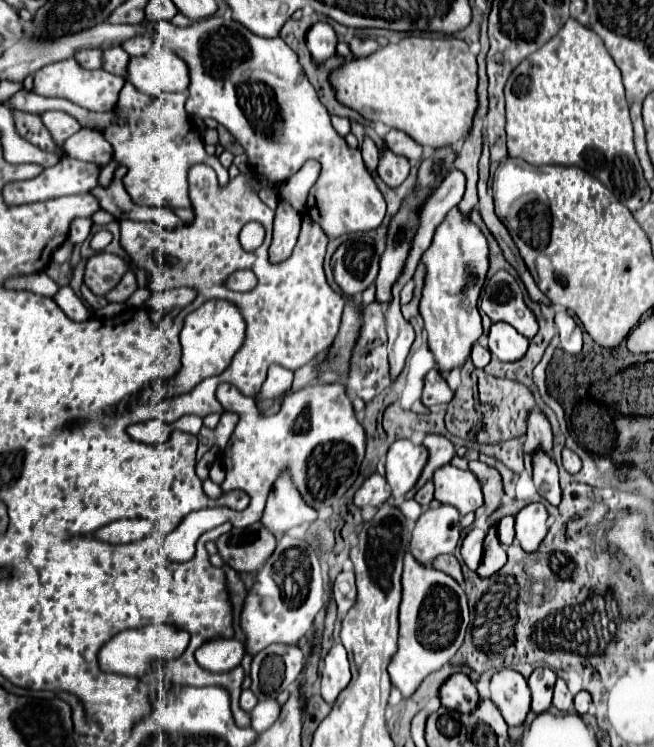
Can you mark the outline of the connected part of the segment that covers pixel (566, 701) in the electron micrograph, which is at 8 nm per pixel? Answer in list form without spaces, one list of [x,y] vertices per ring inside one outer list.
[[[558,679],[556,687],[554,687],[554,701],[552,701],[552,705],[556,709],[560,709],[560,711],[570,711],[574,707],[572,701],[574,701],[574,695],[568,691],[564,679]]]

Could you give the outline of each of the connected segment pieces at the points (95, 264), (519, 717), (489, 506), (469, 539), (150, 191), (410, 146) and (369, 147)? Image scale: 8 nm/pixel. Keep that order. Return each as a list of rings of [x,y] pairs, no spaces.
[[[96,253],[86,263],[84,283],[94,295],[106,295],[112,287],[118,285],[118,281],[128,271],[128,263],[124,257],[118,257],[114,253]]]
[[[514,669],[498,671],[492,677],[488,691],[490,691],[488,697],[500,709],[504,721],[510,727],[524,725],[526,715],[530,713],[532,691],[528,689],[526,679],[518,671]]]
[[[470,463],[470,469],[474,469],[474,473],[478,475],[482,491],[484,491],[484,505],[476,511],[476,517],[488,515],[500,505],[500,499],[504,495],[500,473],[496,469],[490,469],[490,467],[478,465],[478,463]]]
[[[474,527],[474,529],[470,529],[468,531],[468,535],[464,537],[464,541],[462,541],[462,559],[464,559],[464,563],[472,569],[472,571],[476,571],[478,569],[478,565],[480,565],[480,559],[482,559],[482,551],[484,551],[484,531],[482,529],[478,529],[478,527]]]
[[[168,93],[156,97],[150,105],[142,109],[114,107],[112,113],[116,115],[116,119],[104,129],[104,135],[98,129],[80,129],[64,143],[64,151],[68,151],[68,155],[74,159],[104,167],[112,161],[114,147],[114,161],[128,167],[128,173],[124,175],[124,189],[136,205],[172,209],[190,207],[186,173],[194,163],[206,163],[214,167],[220,187],[228,185],[230,177],[228,169],[222,167],[218,157],[204,151],[200,133],[196,133],[196,127],[190,123],[190,117],[184,109],[186,99],[186,93]]]
[[[390,129],[390,131],[384,135],[384,141],[386,141],[386,145],[388,145],[388,149],[390,149],[392,153],[402,155],[402,157],[408,157],[410,165],[420,163],[420,159],[422,159],[422,147],[420,147],[412,137],[408,137],[406,133]]]
[[[364,137],[360,149],[362,149],[362,159],[364,159],[368,171],[376,169],[376,167],[378,167],[378,161],[380,161],[380,155],[378,155],[378,147],[376,147],[376,143],[374,143],[370,137]]]

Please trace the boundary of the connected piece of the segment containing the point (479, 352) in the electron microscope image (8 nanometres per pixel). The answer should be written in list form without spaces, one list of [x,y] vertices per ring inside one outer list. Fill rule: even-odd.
[[[474,345],[472,347],[472,361],[474,361],[474,365],[478,367],[478,369],[484,369],[488,363],[490,363],[490,351],[486,349],[486,347],[482,347],[482,345]]]

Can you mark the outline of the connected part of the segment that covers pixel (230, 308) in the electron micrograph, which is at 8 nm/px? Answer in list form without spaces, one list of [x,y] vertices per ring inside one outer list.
[[[224,299],[206,301],[202,307],[192,311],[184,321],[184,329],[180,333],[180,343],[182,343],[180,371],[168,383],[154,381],[154,385],[148,391],[144,391],[140,397],[156,403],[162,397],[172,397],[190,391],[194,385],[198,385],[202,379],[210,375],[220,375],[230,365],[234,353],[244,345],[244,337],[246,337],[246,321],[238,305],[232,305],[230,301]]]

